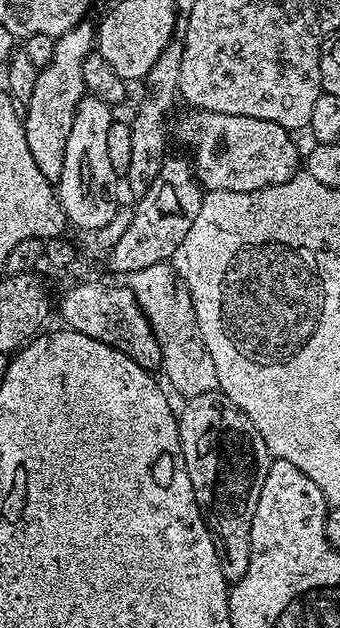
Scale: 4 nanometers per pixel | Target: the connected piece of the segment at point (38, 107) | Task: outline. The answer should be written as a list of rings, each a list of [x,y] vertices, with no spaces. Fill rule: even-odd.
[[[84,22],[56,39],[53,58],[39,70],[31,99],[25,104],[27,116],[25,112],[23,133],[27,145],[33,154],[33,162],[37,162],[37,170],[41,170],[41,174],[52,182],[61,178],[61,170],[65,166],[65,142],[69,138],[69,130],[73,130],[73,118],[85,95],[83,59],[93,51],[97,40],[92,25],[91,28],[89,25]]]

